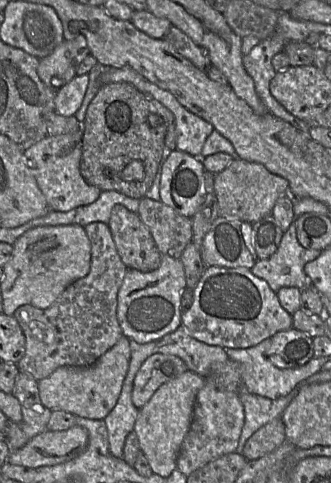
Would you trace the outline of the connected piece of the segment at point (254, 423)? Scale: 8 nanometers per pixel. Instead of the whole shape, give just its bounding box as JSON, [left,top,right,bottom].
[236,391,295,454]

